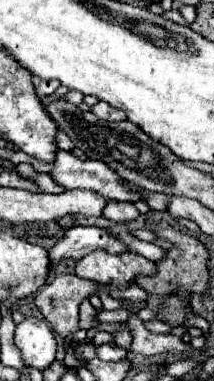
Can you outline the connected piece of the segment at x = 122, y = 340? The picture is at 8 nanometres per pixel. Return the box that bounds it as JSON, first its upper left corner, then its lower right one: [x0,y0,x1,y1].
[115,324,131,350]

